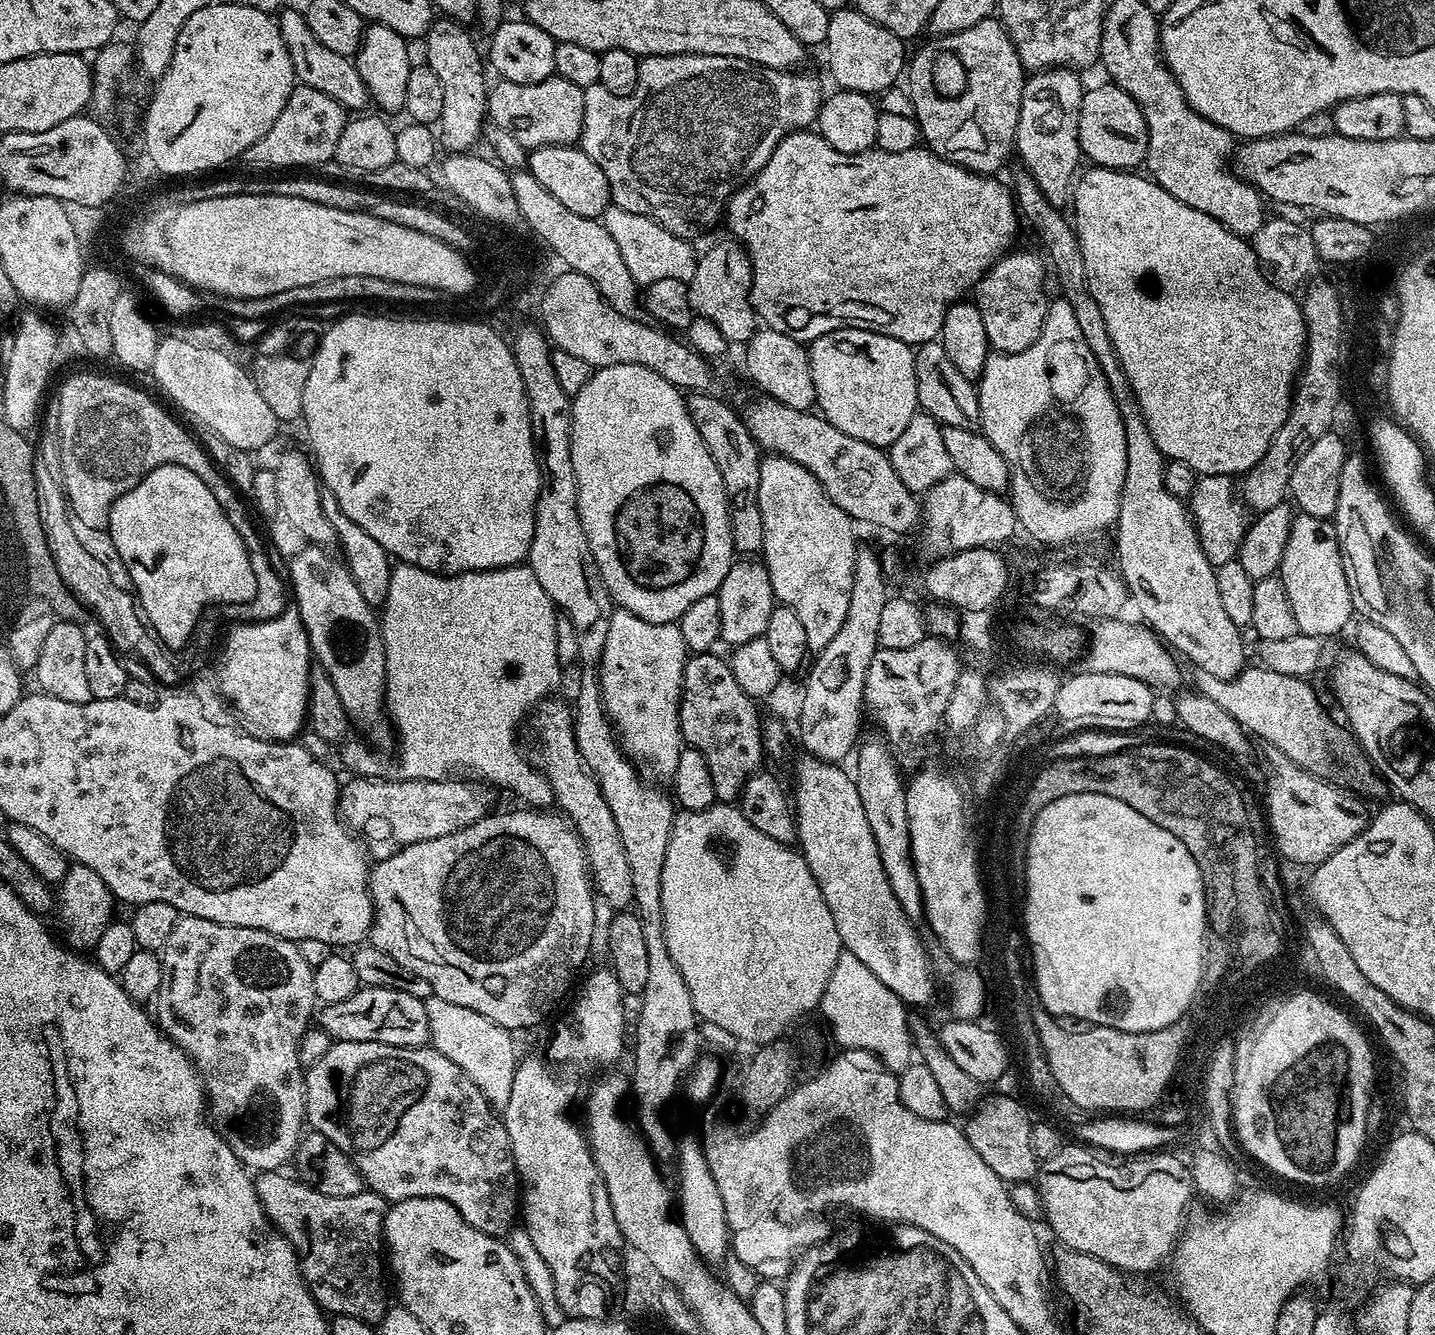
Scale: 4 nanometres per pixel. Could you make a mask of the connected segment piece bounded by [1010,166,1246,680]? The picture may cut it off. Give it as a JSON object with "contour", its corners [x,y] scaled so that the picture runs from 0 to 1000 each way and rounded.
{"contour":[[[708,124],[708,127],[706,127],[705,138],[704,137],[704,141],[707,145],[707,149],[710,161],[713,163],[713,164],[714,162],[714,163],[716,164],[718,167],[719,167],[720,172],[722,173],[723,177],[725,178],[725,181],[728,182],[728,187],[730,188],[729,195],[732,199],[732,206],[733,204],[734,206],[736,206],[736,213],[737,215],[739,215],[738,221],[743,226],[746,226],[746,232],[748,232],[748,238],[751,239],[751,244],[754,246],[754,253],[757,253],[757,259],[760,259],[760,262],[762,265],[762,268],[768,277],[769,285],[772,287],[774,295],[779,304],[779,310],[782,313],[782,319],[785,322],[785,358],[783,359],[782,370],[780,371],[780,384],[778,386],[778,391],[776,393],[776,399],[778,399],[778,419],[779,422],[780,422],[780,425],[779,425],[779,431],[780,434],[783,434],[784,441],[785,441],[785,443],[787,444],[788,449],[789,446],[790,449],[792,449],[792,452],[793,455],[794,455],[795,460],[797,461],[797,462],[796,462],[797,467],[802,470],[803,473],[806,474],[806,477],[810,478],[811,482],[813,482],[815,486],[819,487],[823,492],[825,491],[826,493],[831,497],[831,501],[840,503],[840,505],[846,505],[846,508],[854,508],[855,509],[860,508],[861,506],[864,506],[864,504],[866,503],[868,500],[868,495],[867,495],[867,479],[866,477],[864,477],[866,476],[866,471],[864,471],[863,469],[860,469],[860,466],[857,466],[857,463],[852,454],[852,447],[849,446],[849,433],[847,432],[847,426],[845,425],[844,421],[840,418],[840,415],[838,412],[836,404],[833,399],[833,395],[832,395],[831,393],[831,387],[829,386],[829,381],[826,380],[826,375],[818,373],[818,370],[815,370],[815,367],[813,367],[813,361],[811,360],[811,349],[813,347],[813,342],[811,342],[811,341],[807,337],[807,334],[804,331],[804,325],[801,325],[801,319],[799,319],[799,313],[793,304],[790,292],[787,289],[787,286],[785,283],[785,280],[779,271],[776,259],[774,256],[774,249],[771,247],[771,240],[768,239],[768,232],[765,232],[765,226],[762,226],[762,220],[760,220],[760,214],[758,213],[758,209],[757,208],[757,196],[754,196],[753,182],[750,178],[749,170],[748,170],[748,169],[746,167],[745,163],[744,165],[743,163],[739,162],[741,160],[739,160],[739,158],[736,157],[735,154],[734,154],[732,151],[730,151],[729,147],[726,145],[725,142],[723,142],[723,139],[721,136],[721,133],[716,129],[716,127],[714,127],[714,125]]]}

